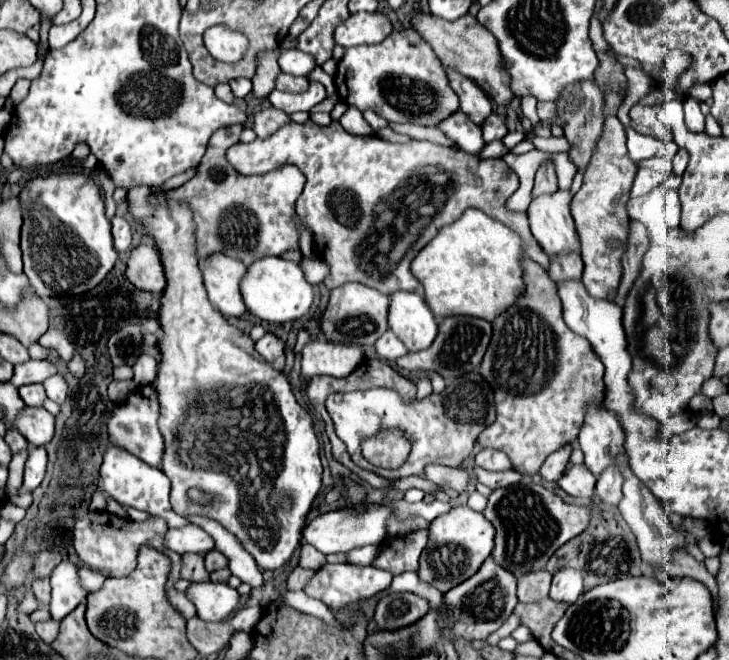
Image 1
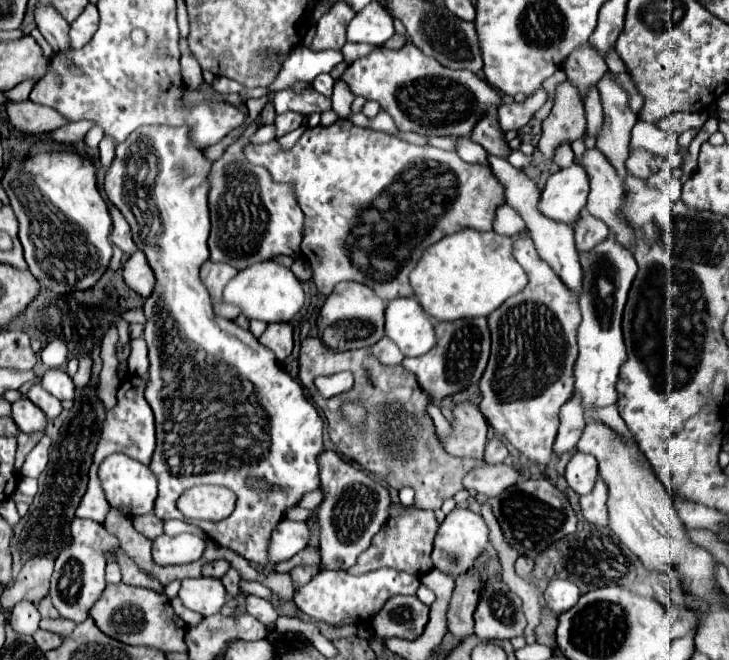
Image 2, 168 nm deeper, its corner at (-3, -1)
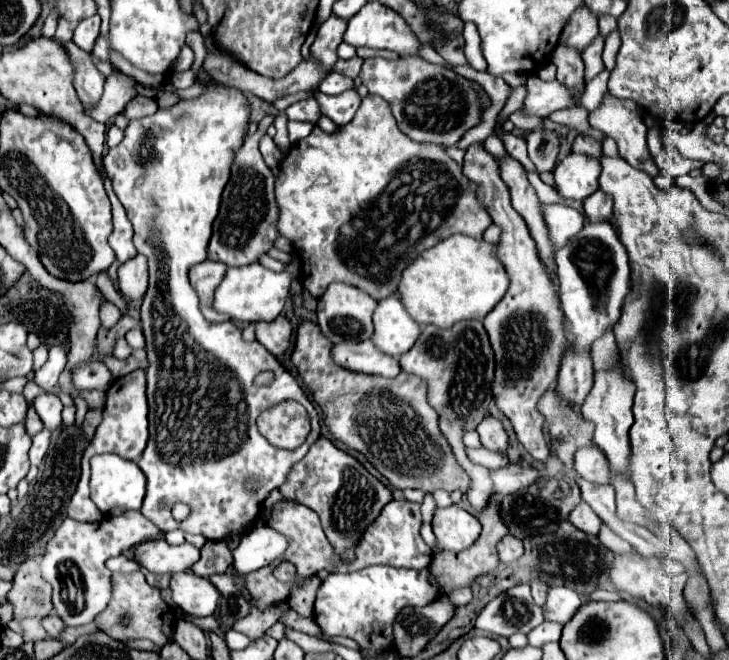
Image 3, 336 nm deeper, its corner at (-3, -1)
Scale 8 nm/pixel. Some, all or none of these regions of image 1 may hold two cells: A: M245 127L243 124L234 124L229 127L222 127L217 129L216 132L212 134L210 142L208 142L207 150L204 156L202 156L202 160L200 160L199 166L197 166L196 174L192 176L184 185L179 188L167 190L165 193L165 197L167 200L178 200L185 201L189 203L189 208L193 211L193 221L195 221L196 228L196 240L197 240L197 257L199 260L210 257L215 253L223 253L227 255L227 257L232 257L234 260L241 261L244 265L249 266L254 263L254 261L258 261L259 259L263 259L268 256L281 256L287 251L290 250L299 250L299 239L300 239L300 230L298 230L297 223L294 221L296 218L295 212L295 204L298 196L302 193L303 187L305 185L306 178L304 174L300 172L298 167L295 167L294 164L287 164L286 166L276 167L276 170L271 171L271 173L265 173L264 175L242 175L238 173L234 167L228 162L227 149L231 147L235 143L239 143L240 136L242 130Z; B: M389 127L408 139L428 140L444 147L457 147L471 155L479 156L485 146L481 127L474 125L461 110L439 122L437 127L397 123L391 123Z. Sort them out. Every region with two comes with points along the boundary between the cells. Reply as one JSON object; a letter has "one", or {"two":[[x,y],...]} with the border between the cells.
{"A":"one","B":{"two":[[436,128],[439,128],[455,146]]}}

